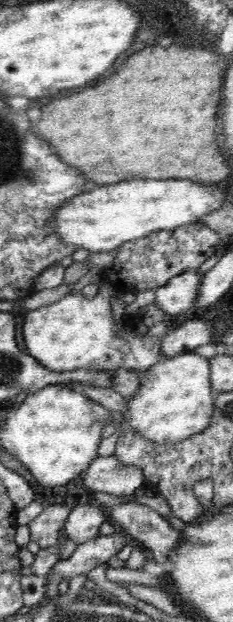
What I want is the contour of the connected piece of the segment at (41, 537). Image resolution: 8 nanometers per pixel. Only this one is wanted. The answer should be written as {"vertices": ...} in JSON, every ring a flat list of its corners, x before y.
{"vertices":[[55,504,46,507,27,525,30,529,30,540,35,541,40,549,53,547,59,536,58,531,65,525,70,511,69,504]]}

